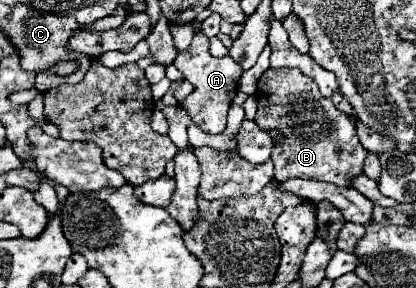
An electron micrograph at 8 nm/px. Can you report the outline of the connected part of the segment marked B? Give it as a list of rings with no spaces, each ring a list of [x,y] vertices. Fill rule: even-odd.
[[[268,68],[258,80],[254,98],[258,102],[254,122],[260,130],[278,130],[284,138],[282,144],[274,140],[272,150],[272,160],[276,164],[274,178],[278,182],[312,178],[336,186],[350,186],[352,176],[362,174],[362,164],[368,152],[358,140],[354,120],[342,114],[330,98],[324,98],[318,84],[312,78],[306,78],[298,68]]]

